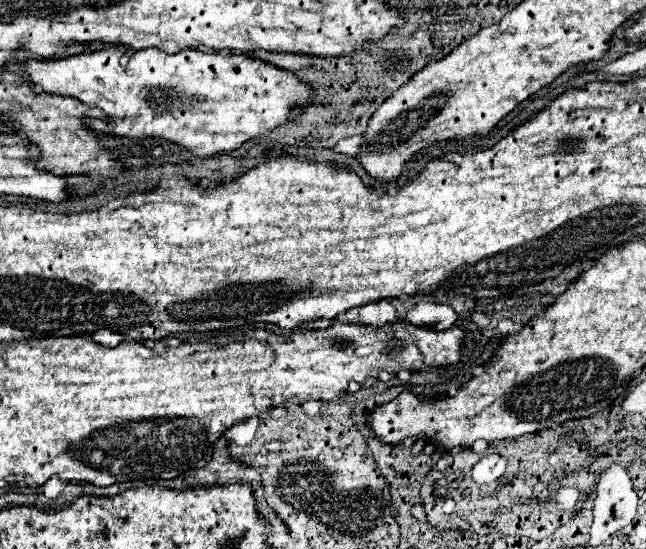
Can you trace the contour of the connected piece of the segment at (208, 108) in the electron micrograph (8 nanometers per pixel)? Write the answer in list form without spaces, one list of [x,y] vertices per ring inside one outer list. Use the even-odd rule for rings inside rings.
[[[109,45],[105,49],[69,57],[51,59],[27,59],[17,63],[33,85],[43,87],[47,93],[69,95],[83,101],[89,107],[99,107],[107,119],[85,119],[85,125],[95,133],[125,135],[129,139],[143,137],[163,137],[187,147],[193,155],[211,157],[217,153],[235,151],[241,143],[273,131],[277,125],[285,123],[293,109],[307,105],[309,87],[301,83],[293,73],[277,69],[271,63],[251,59],[247,55],[231,53],[203,53],[197,49],[183,49],[179,53],[165,53],[157,47],[141,49],[129,55],[127,65],[121,65],[121,57],[129,53],[127,47]]]

